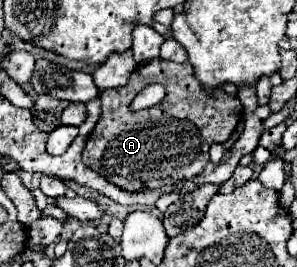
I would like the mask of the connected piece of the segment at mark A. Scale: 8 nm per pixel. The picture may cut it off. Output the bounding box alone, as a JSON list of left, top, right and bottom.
[82,59,242,193]

